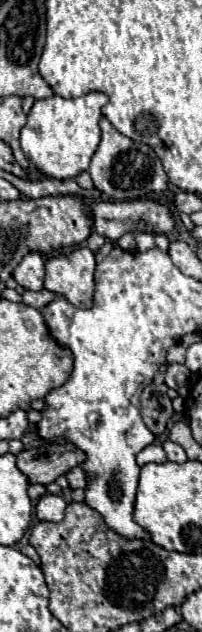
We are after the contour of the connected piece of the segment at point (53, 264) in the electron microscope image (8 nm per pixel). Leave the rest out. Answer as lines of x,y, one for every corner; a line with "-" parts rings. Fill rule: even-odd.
80,247
70,255
58,255
46,261
44,287
56,295
66,297
80,309
92,307
94,297
94,253

